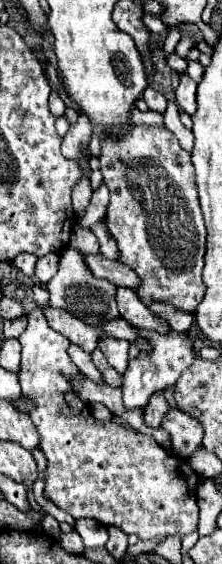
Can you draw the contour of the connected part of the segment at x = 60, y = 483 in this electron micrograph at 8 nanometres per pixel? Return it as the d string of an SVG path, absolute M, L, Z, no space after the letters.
M33 309L27 313L29 325L19 337L21 343L21 367L19 367L19 383L23 389L23 397L27 397L33 405L29 411L31 421L37 427L41 437L41 451L47 457L45 471L45 497L51 499L59 509L67 511L75 519L91 517L101 525L115 525L127 535L137 535L139 539L161 539L169 535L185 537L197 531L199 507L197 507L197 489L201 477L191 469L187 459L175 457L171 451L163 449L153 441L151 435L133 431L109 421L99 421L91 415L91 407L83 403L73 391L73 379L81 375L81 371L71 361L67 347L71 341L61 333L55 333L47 323L41 309Z

